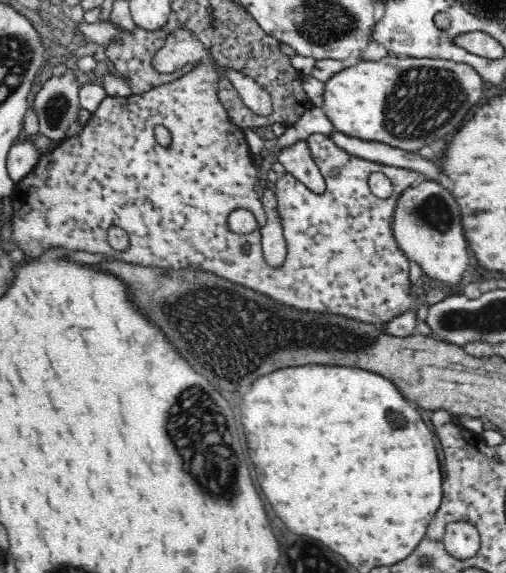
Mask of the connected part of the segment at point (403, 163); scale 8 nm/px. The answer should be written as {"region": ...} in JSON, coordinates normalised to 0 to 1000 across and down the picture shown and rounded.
{"region":[[[654,229],[648,239],[658,246],[658,251],[666,253],[666,258],[733,284],[808,293],[828,302],[834,300],[850,311],[872,311],[872,302],[864,297],[868,288],[860,290],[860,286],[838,279],[832,272],[816,269],[814,264],[777,258],[751,248],[709,244],[662,229]]]}

